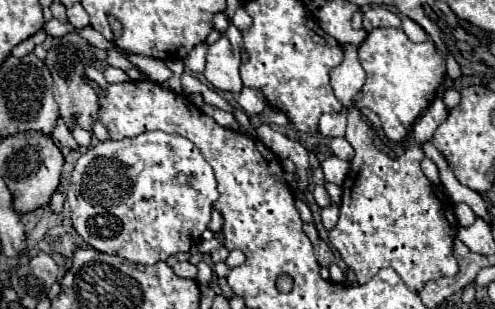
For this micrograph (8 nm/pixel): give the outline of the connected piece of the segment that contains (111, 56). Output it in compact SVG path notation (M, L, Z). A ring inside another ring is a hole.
M106 50L107 63L123 71L133 68L134 66L117 50Z

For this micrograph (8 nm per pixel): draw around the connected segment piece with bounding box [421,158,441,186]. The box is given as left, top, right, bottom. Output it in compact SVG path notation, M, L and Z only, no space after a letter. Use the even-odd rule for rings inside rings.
M423 158L423 162L421 162L421 168L423 168L423 172L425 172L425 176L435 184L435 186L441 186L441 180L439 180L439 170L437 170L437 166L433 164L433 160L429 160L429 158Z

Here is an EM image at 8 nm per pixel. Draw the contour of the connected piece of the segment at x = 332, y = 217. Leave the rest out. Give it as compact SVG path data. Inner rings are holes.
M329 204L327 208L323 208L321 218L323 218L323 226L327 230L331 230L337 224L337 218L339 218L339 204Z

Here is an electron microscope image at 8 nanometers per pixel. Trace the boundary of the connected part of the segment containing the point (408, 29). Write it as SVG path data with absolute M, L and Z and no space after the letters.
M403 18L403 30L411 42L425 42L427 40L427 32L417 22L413 22L411 18Z

